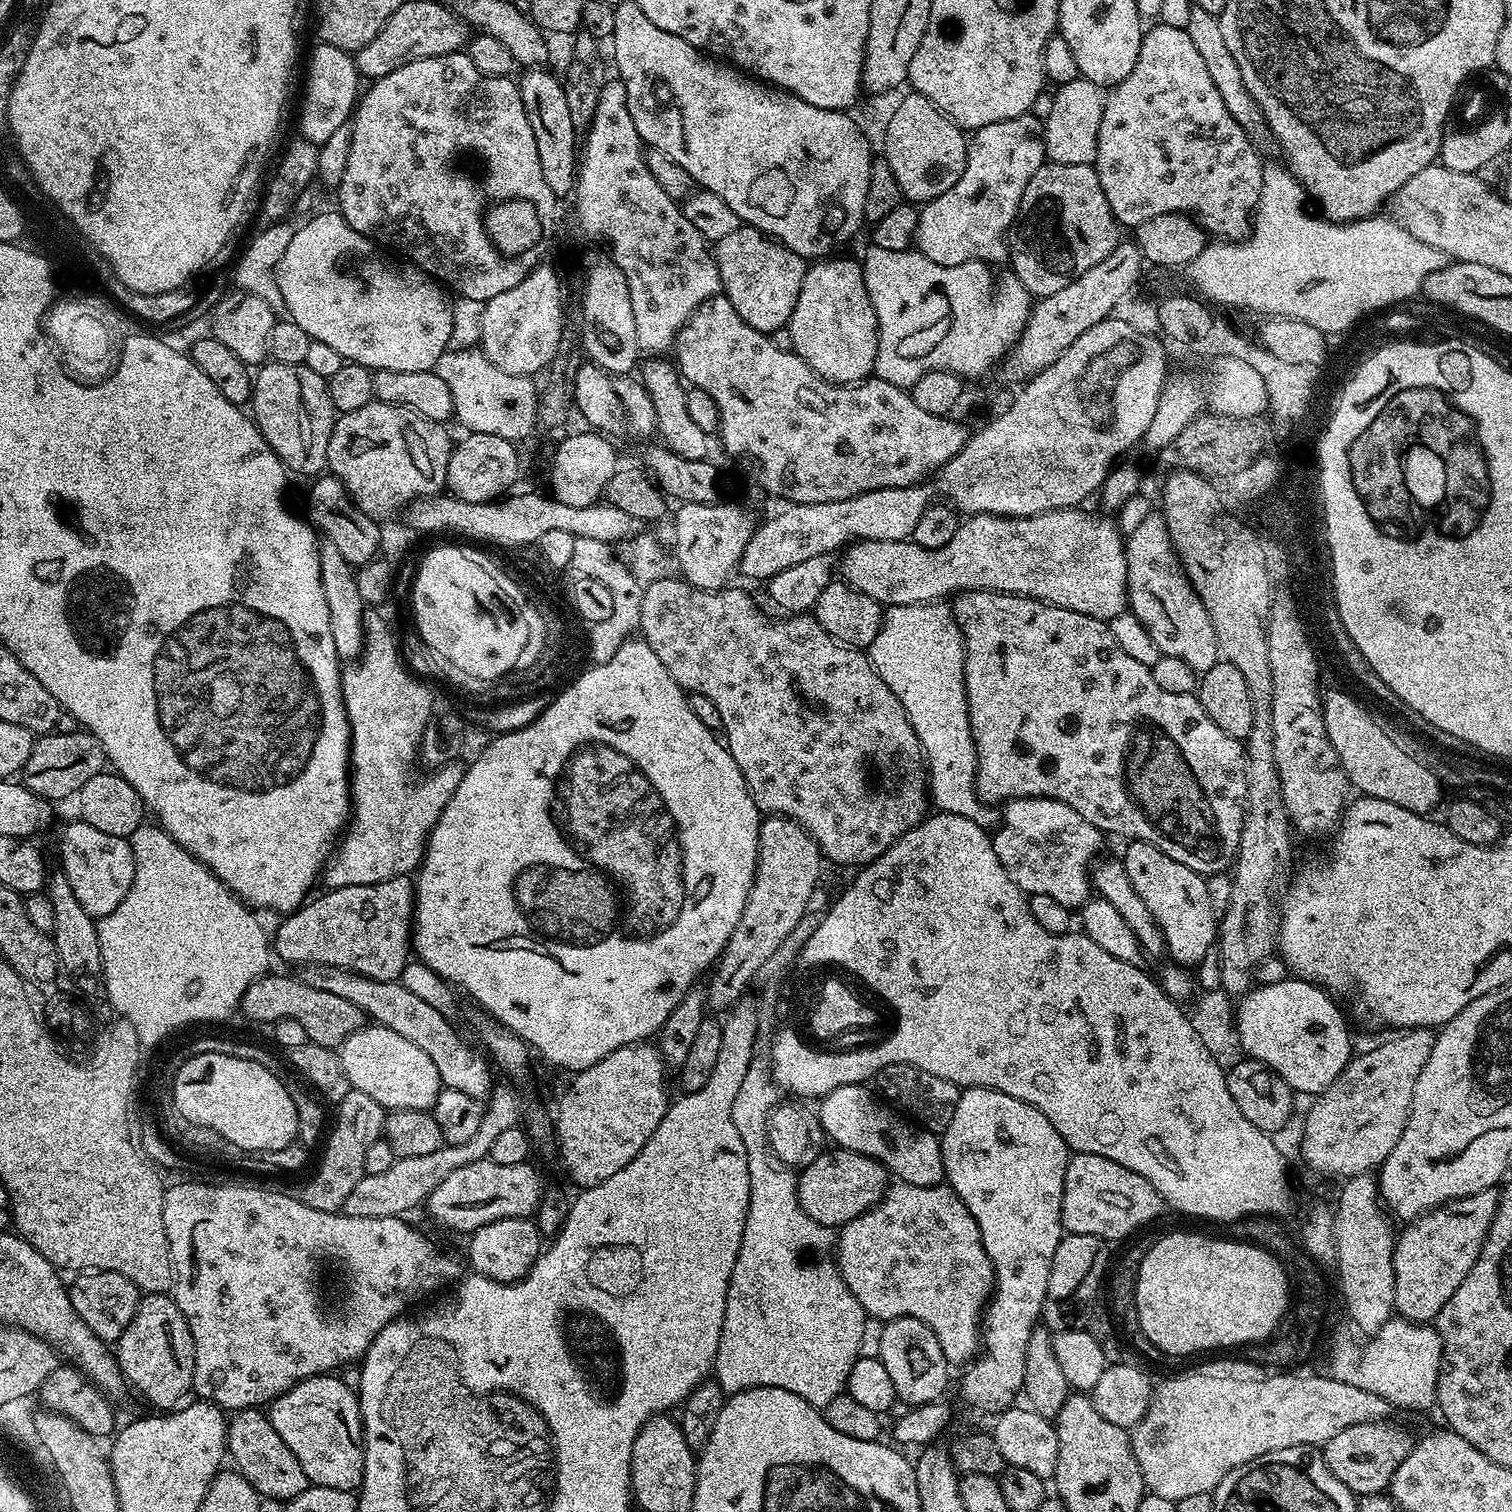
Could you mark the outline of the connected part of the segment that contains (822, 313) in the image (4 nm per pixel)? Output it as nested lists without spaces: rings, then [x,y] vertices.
[[[820,258],[809,267],[802,282],[802,294],[798,294],[794,314],[786,326],[790,330],[792,351],[801,356],[822,379],[833,384],[859,384],[873,375],[876,366],[878,322],[864,285],[861,261],[836,259],[840,258]]]

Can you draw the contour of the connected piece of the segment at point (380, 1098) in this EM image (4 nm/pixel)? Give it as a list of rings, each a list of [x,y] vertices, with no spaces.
[[[365,1026],[340,1043],[338,1055],[349,1085],[357,1092],[370,1094],[385,1110],[427,1112],[436,1105],[442,1087],[438,1069],[430,1054],[402,1038],[402,1034],[394,1034],[389,1028]]]

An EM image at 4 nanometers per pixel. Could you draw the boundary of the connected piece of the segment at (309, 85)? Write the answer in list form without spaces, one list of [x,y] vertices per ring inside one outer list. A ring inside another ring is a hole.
[[[323,42],[317,45],[308,56],[308,77],[304,80],[304,101],[300,104],[299,135],[319,146],[330,138],[338,126],[351,121],[362,92],[362,77],[356,68],[355,59],[349,53]]]

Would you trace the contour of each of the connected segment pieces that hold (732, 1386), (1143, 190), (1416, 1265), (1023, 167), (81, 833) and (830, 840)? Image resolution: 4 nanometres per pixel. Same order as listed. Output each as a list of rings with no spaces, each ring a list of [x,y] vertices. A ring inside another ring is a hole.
[[[753,1062],[746,1070],[746,1078],[742,1078],[742,1086],[738,1086],[738,1098],[734,1098],[734,1127],[742,1137],[742,1146],[746,1146],[748,1151],[750,1202],[742,1246],[728,1283],[726,1314],[716,1351],[714,1379],[726,1394],[774,1386],[790,1390],[790,1394],[798,1394],[798,1398],[806,1398],[806,1402],[824,1410],[839,1392],[841,1395],[845,1391],[850,1370],[862,1355],[860,1347],[864,1344],[866,1313],[858,1298],[850,1294],[840,1276],[840,1269],[836,1267],[833,1229],[814,1222],[814,1218],[802,1210],[796,1193],[797,1177],[777,1166],[770,1155],[767,1120],[778,1104],[776,1095],[778,1089],[769,1065]]]
[[[1159,22],[1153,23],[1152,29],[1143,33],[1138,50],[1138,62],[1134,70],[1115,88],[1107,93],[1102,110],[1102,126],[1098,126],[1098,154],[1094,165],[1098,174],[1098,182],[1102,182],[1102,194],[1106,194],[1106,202],[1110,202],[1110,210],[1114,214],[1116,223],[1128,230],[1135,230],[1142,222],[1150,222],[1158,218],[1158,214],[1167,212],[1186,212],[1195,218],[1209,237],[1219,238],[1224,242],[1239,242],[1252,230],[1252,218],[1256,210],[1256,203],[1260,201],[1262,194],[1262,170],[1264,164],[1256,153],[1257,145],[1238,126],[1234,120],[1234,114],[1226,108],[1226,102],[1222,100],[1222,94],[1218,92],[1218,86],[1214,86],[1214,78],[1210,78],[1201,55],[1194,47],[1187,28],[1178,26],[1166,26]]]
[[[1487,1188],[1478,1194],[1470,1194],[1461,1200],[1452,1200],[1448,1204],[1417,1216],[1407,1225],[1403,1233],[1399,1233],[1396,1241],[1396,1249],[1392,1251],[1392,1266],[1394,1268],[1394,1302],[1395,1311],[1405,1320],[1417,1324],[1428,1324],[1435,1321],[1436,1316],[1446,1306],[1450,1294],[1462,1286],[1462,1278],[1470,1274],[1476,1259],[1480,1257],[1480,1251],[1484,1245],[1486,1234],[1492,1225],[1492,1219],[1496,1216],[1498,1196],[1493,1189]]]
[[[1025,114],[1018,118],[994,122],[990,126],[982,126],[981,128],[975,129],[968,140],[968,157],[966,158],[966,166],[962,170],[962,178],[958,178],[958,182],[954,182],[954,186],[950,186],[950,190],[946,190],[946,194],[938,194],[938,198],[934,198],[929,204],[925,204],[920,208],[918,230],[916,231],[916,239],[914,241],[915,251],[921,252],[926,258],[930,258],[930,262],[938,262],[938,266],[954,266],[962,262],[970,262],[971,260],[980,260],[989,266],[997,266],[996,264],[1002,262],[1005,263],[1005,261],[1008,260],[1008,241],[1006,239],[1008,229],[1011,228],[1012,223],[1016,221],[1020,199],[1026,190],[1026,186],[1030,182],[1030,178],[1034,178],[1034,174],[1045,163],[1044,130],[1039,115],[1036,117],[1036,114]]]
[[[79,818],[73,820],[73,824],[66,825],[60,832],[59,867],[66,874],[66,882],[70,882],[82,910],[99,918],[111,914],[118,902],[126,898],[126,890],[130,890],[136,873],[134,850],[125,837],[106,834]]]
[[[671,576],[645,587],[639,614],[639,631],[641,637],[654,650],[654,654],[658,654],[662,666],[670,670],[670,678],[674,678],[674,682],[678,682],[678,686],[683,688],[685,693],[702,694],[702,698],[710,698],[710,702],[714,702],[718,714],[722,714],[722,736],[728,745],[728,752],[734,758],[734,762],[738,762],[738,770],[742,770],[742,778],[761,813],[787,816],[788,819],[801,824],[814,838],[814,842],[820,848],[820,855],[825,861],[833,860],[836,864],[863,866],[881,856],[902,833],[919,824],[926,815],[924,807],[929,807],[930,800],[926,795],[926,772],[921,764],[920,739],[918,734],[914,734],[914,726],[910,726],[910,718],[906,710],[902,710],[902,702],[898,702],[890,686],[882,682],[882,678],[872,668],[872,661],[867,655],[833,640],[830,634],[826,634],[826,630],[822,630],[815,615],[788,614],[780,619],[784,620],[771,620],[770,617],[763,616],[759,606],[740,588],[725,586],[716,591],[693,588],[687,580]],[[895,760],[897,766],[904,771],[900,796],[887,796],[884,792],[868,792],[870,765],[872,768],[888,768]]]

